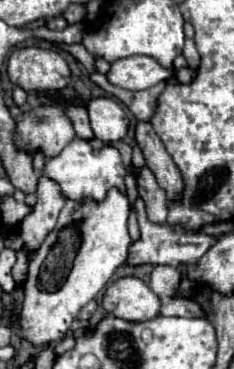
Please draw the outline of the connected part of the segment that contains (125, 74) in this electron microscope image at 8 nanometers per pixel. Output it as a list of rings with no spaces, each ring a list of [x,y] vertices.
[[[130,55],[124,59],[118,59],[112,63],[108,71],[108,81],[116,87],[130,89],[130,91],[140,91],[158,85],[160,81],[166,81],[174,77],[174,73],[180,67],[186,67],[186,59],[180,55],[174,59],[174,69],[162,67],[156,59],[146,57],[146,55]]]

